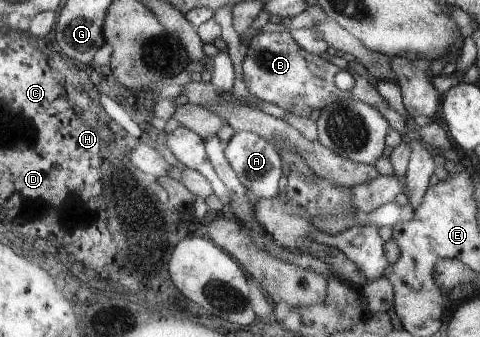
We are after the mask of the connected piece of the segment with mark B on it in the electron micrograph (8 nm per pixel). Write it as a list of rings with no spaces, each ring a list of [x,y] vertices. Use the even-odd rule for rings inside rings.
[[[260,31],[246,45],[243,53],[242,80],[256,99],[276,104],[286,113],[294,113],[299,117],[308,118],[312,114],[312,110],[323,109],[342,99],[355,98],[379,108],[379,111],[387,117],[392,128],[404,136],[406,119],[388,104],[376,87],[370,84],[370,79],[359,76],[348,68],[348,72],[355,78],[355,87],[351,91],[338,89],[334,83],[334,76],[341,68],[320,58],[320,55],[314,56],[314,54],[308,54],[306,50],[302,50],[292,40],[288,31],[280,32],[280,34],[264,34]]]

